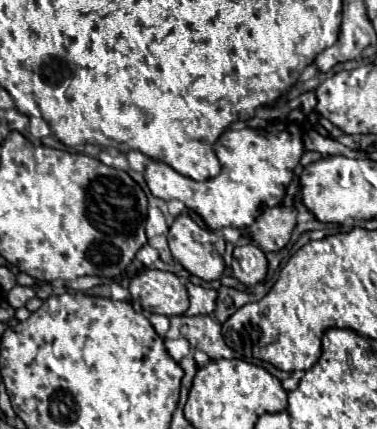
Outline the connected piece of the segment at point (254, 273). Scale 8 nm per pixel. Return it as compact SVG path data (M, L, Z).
M244 244L234 248L234 262L232 262L234 278L238 278L246 286L254 286L264 280L268 262L264 252L256 244Z

